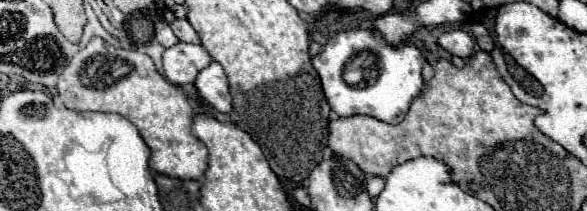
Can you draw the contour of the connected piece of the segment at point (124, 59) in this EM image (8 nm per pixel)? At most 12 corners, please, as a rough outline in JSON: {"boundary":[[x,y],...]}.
{"boundary":[[93,37],[59,75],[69,109],[127,117],[149,167],[201,179],[193,109],[149,55]]}

